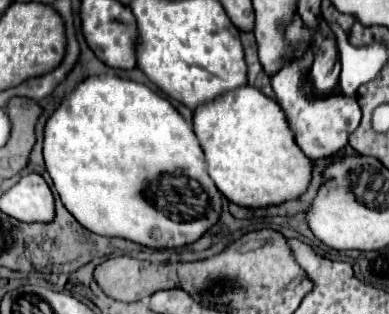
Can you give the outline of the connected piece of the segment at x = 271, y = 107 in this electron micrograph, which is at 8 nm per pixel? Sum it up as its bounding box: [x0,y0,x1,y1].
[194,85,312,209]

